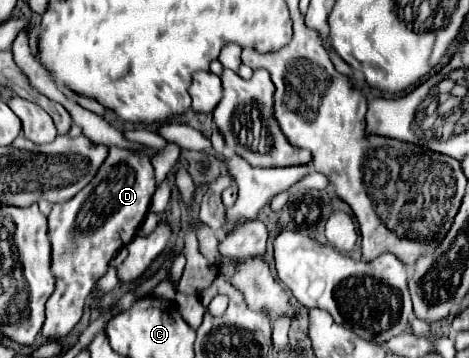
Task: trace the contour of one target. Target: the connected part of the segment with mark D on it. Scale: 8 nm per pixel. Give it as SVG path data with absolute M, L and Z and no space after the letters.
M109 147L107 159L103 161L97 175L91 179L87 187L83 187L71 201L55 203L49 213L49 239L51 239L51 271L55 277L55 291L49 297L45 307L45 321L40 331L47 341L60 341L74 328L75 323L83 315L85 299L89 297L95 283L107 273L109 261L123 249L135 235L139 225L143 223L147 209L151 205L151 197L155 193L155 175L149 155L141 155L131 149Z

